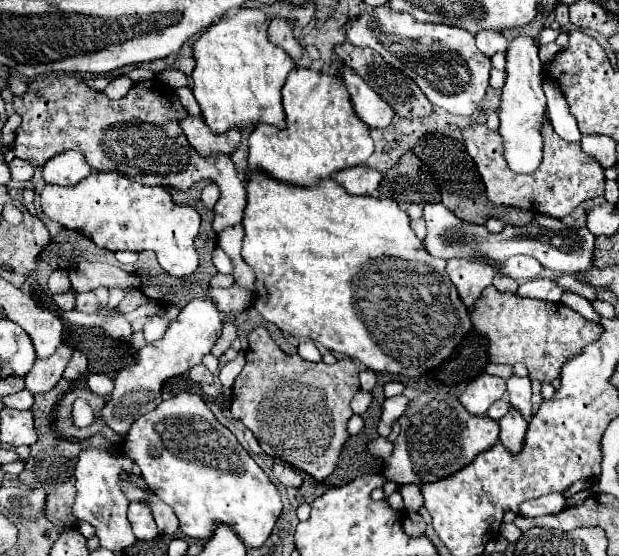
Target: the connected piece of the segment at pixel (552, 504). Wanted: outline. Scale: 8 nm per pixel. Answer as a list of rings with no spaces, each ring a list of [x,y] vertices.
[[[550,493],[538,499],[524,502],[519,513],[525,517],[557,514],[566,506],[566,498],[560,493]]]

